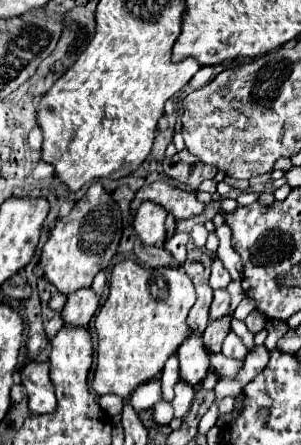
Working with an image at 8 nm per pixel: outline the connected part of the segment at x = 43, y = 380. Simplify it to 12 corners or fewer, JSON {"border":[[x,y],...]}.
{"border":[[30,361],[20,377],[30,411],[56,409],[48,363]]}

